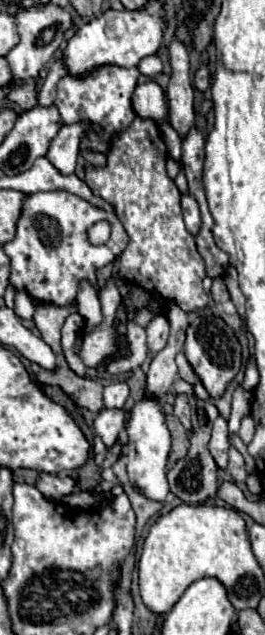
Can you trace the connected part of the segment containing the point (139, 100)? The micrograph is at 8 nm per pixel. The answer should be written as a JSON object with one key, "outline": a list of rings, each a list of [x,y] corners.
{"outline":[[[149,80],[141,86],[137,86],[137,90],[133,94],[133,110],[141,118],[153,118],[157,124],[161,124],[167,118],[165,94],[155,80]]]}

